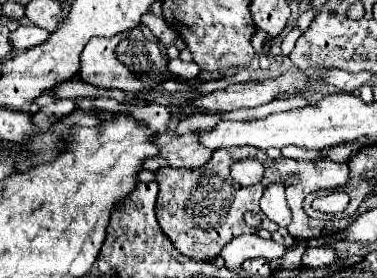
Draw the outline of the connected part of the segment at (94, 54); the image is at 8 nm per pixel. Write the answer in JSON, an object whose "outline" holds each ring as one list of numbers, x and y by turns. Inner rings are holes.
{"outline":[[136,27,114,37,94,37,90,45,82,51,80,79,96,87,122,89,126,93,140,93,148,87,148,81,154,83,168,79,168,61,162,57,156,43,148,41,146,35]]}

